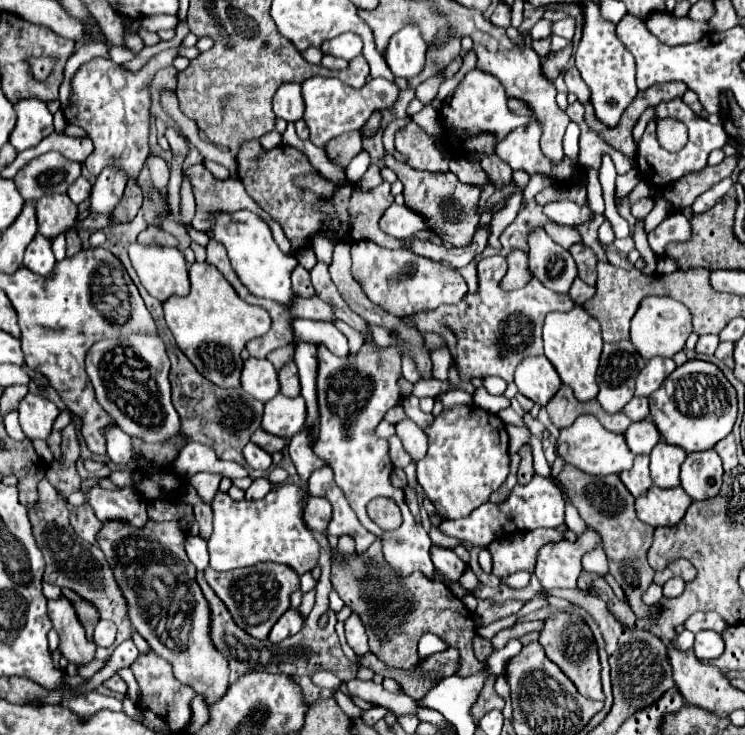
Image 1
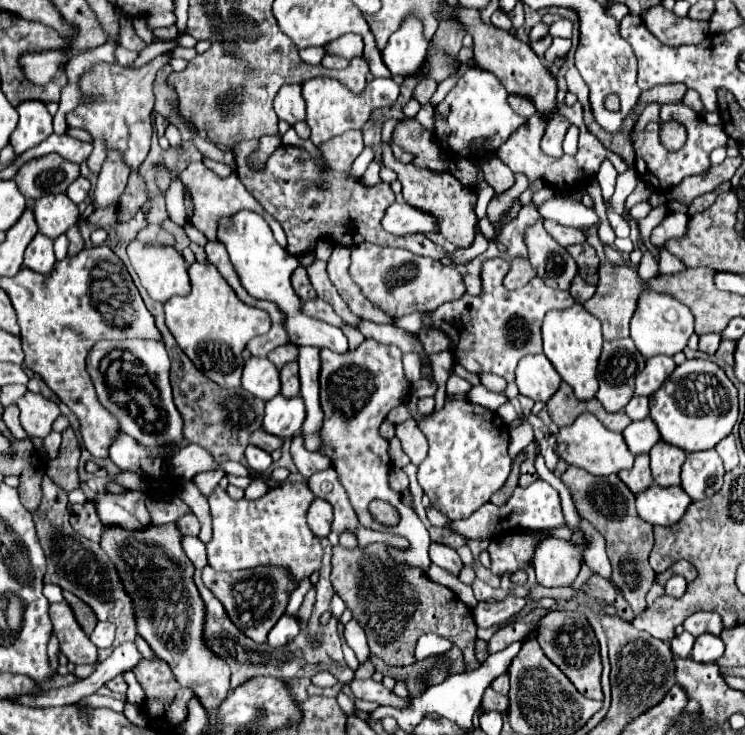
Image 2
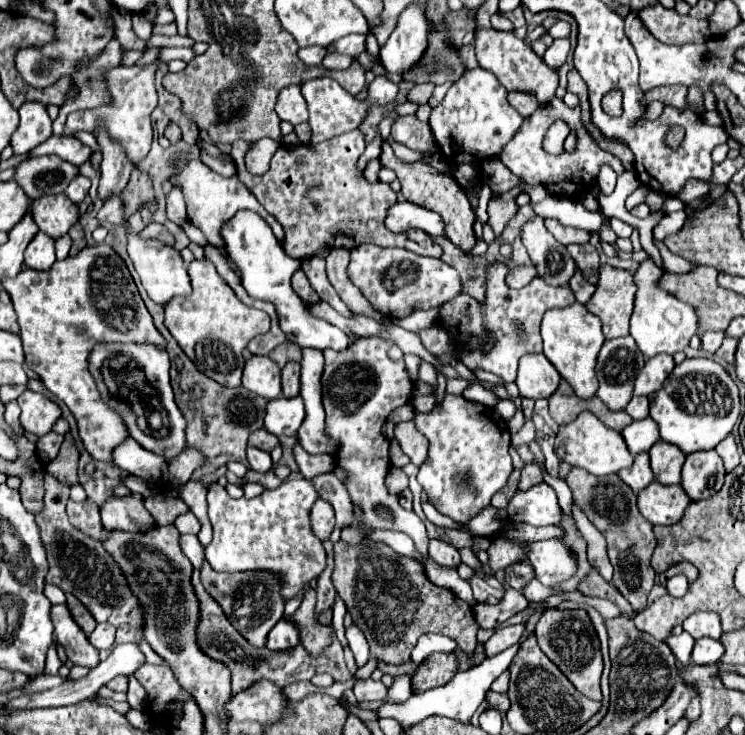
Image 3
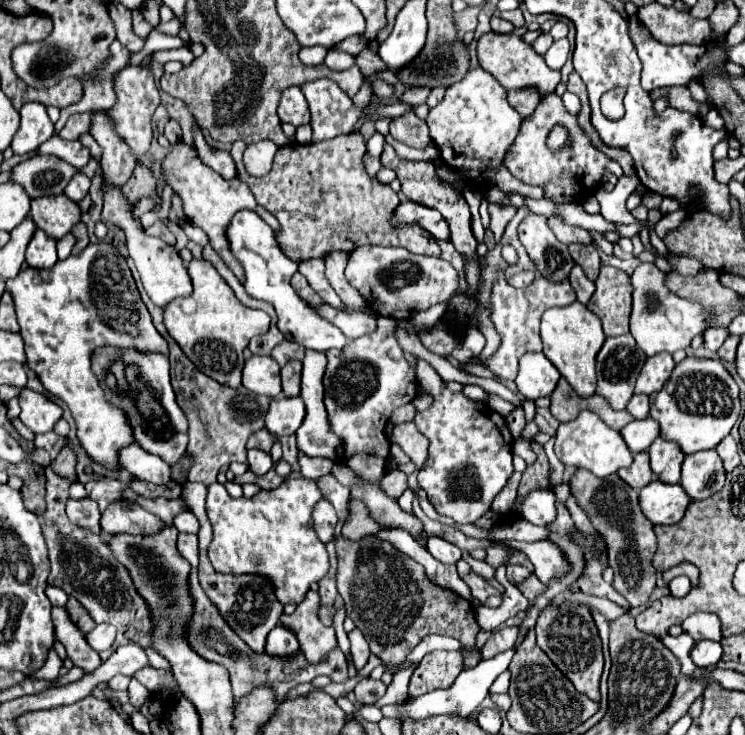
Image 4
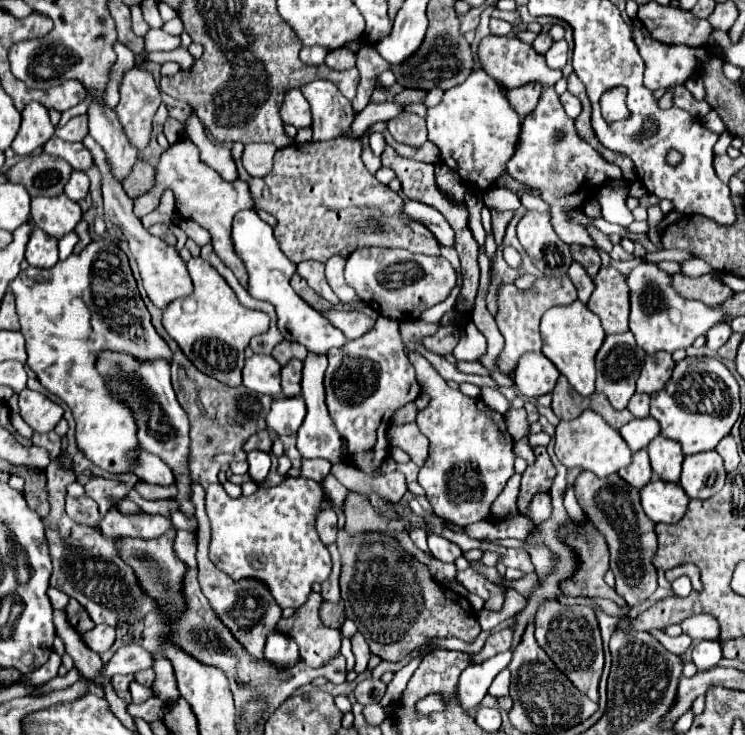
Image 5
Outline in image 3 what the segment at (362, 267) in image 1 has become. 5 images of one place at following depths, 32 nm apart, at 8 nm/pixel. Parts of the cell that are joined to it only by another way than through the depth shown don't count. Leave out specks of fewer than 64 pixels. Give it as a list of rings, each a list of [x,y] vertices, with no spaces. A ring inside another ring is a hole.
[[[362,244],[352,250],[348,264],[348,278],[364,298],[388,318],[404,318],[414,310],[430,310],[444,302],[450,302],[462,292],[458,272],[440,258],[426,258],[404,248],[382,248],[374,244]]]

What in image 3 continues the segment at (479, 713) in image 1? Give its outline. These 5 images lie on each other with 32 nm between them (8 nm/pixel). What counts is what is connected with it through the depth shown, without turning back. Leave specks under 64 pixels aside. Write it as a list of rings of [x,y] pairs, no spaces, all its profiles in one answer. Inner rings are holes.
[[[488,692],[486,698],[488,698],[490,704],[492,704],[494,708],[498,708],[500,712],[506,712],[506,710],[510,708],[510,700],[508,700],[508,696],[502,696],[502,694],[496,694],[496,692]]]

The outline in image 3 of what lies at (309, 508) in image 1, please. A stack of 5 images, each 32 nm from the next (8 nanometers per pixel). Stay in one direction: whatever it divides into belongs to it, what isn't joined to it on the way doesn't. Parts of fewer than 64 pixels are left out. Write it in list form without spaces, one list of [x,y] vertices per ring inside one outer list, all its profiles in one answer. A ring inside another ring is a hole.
[[[318,500],[312,508],[312,514],[310,514],[310,520],[312,520],[312,528],[314,528],[314,534],[324,542],[330,538],[332,530],[334,530],[334,524],[336,524],[336,518],[334,518],[334,508],[330,502],[326,500]]]

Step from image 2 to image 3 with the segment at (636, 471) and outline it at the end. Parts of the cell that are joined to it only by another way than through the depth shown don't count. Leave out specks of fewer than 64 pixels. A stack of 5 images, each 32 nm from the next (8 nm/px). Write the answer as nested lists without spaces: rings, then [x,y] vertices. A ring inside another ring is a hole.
[[[642,452],[642,454],[636,454],[634,456],[634,464],[626,470],[620,470],[618,476],[634,490],[634,492],[640,492],[642,488],[646,488],[652,480],[654,480],[654,474],[650,470],[650,462],[648,462],[648,454]]]

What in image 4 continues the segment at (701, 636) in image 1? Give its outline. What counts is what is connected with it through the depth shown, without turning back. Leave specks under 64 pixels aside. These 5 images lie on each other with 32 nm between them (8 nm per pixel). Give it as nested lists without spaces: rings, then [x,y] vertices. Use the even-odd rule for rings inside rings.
[[[700,640],[694,644],[690,656],[698,668],[714,668],[722,658],[722,646],[714,640]]]

